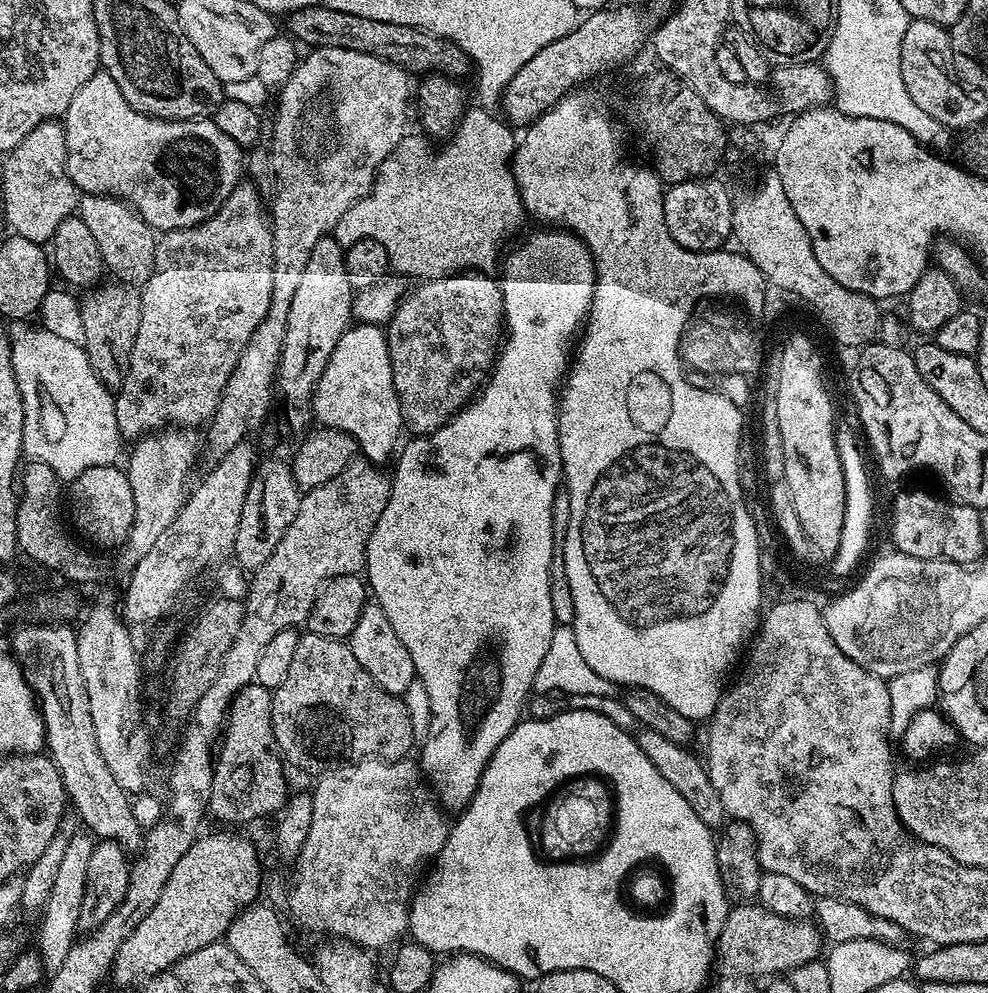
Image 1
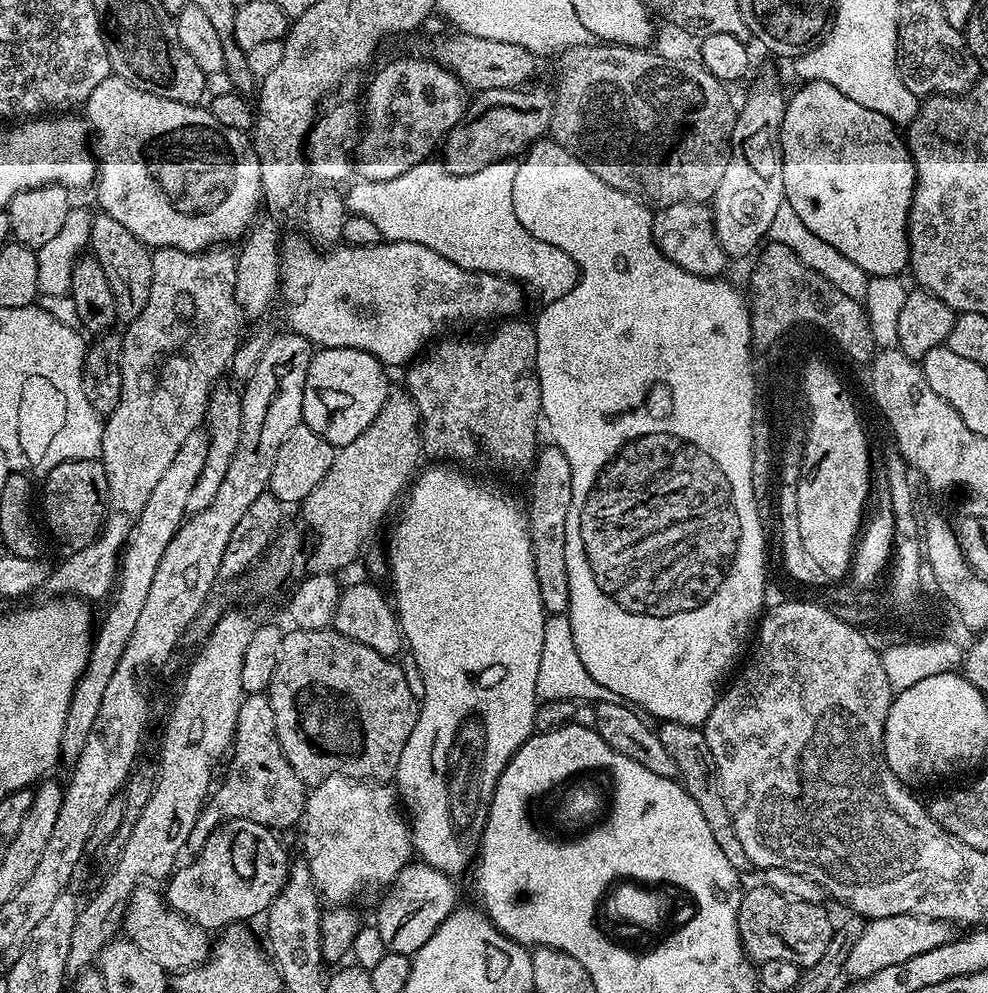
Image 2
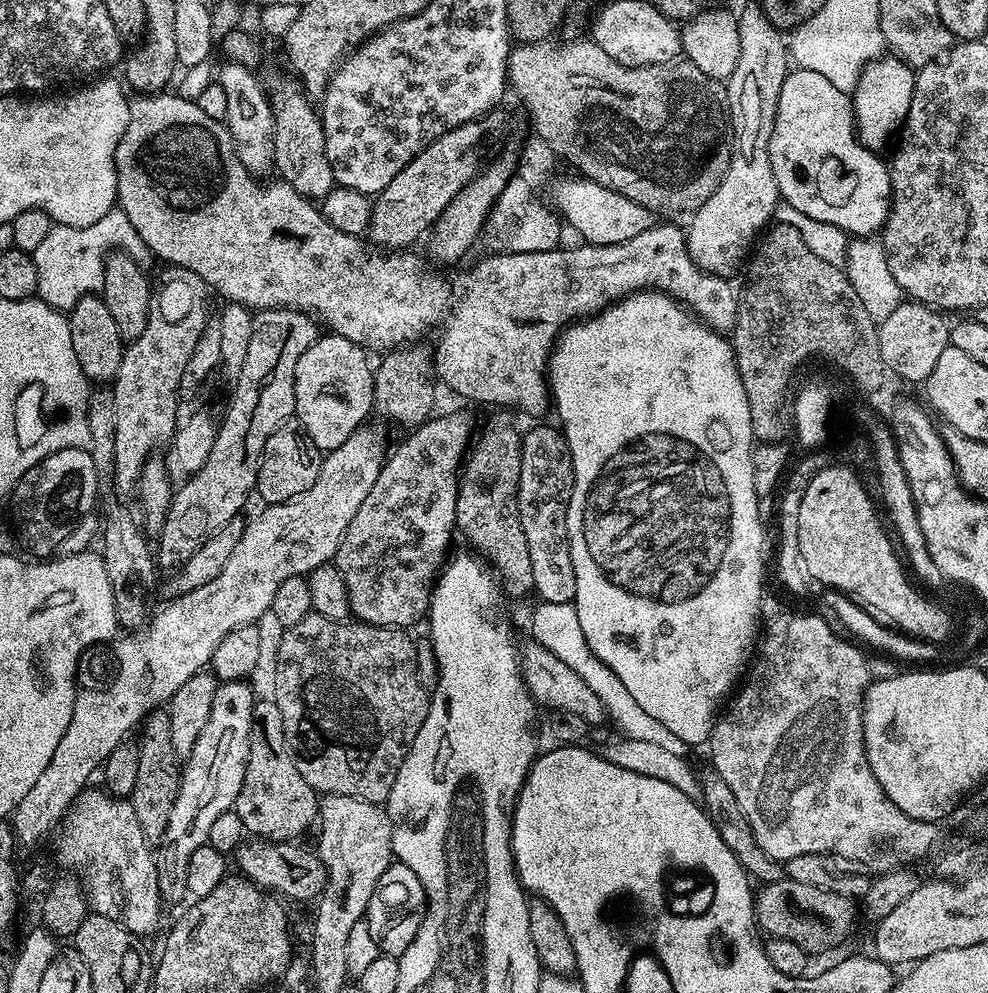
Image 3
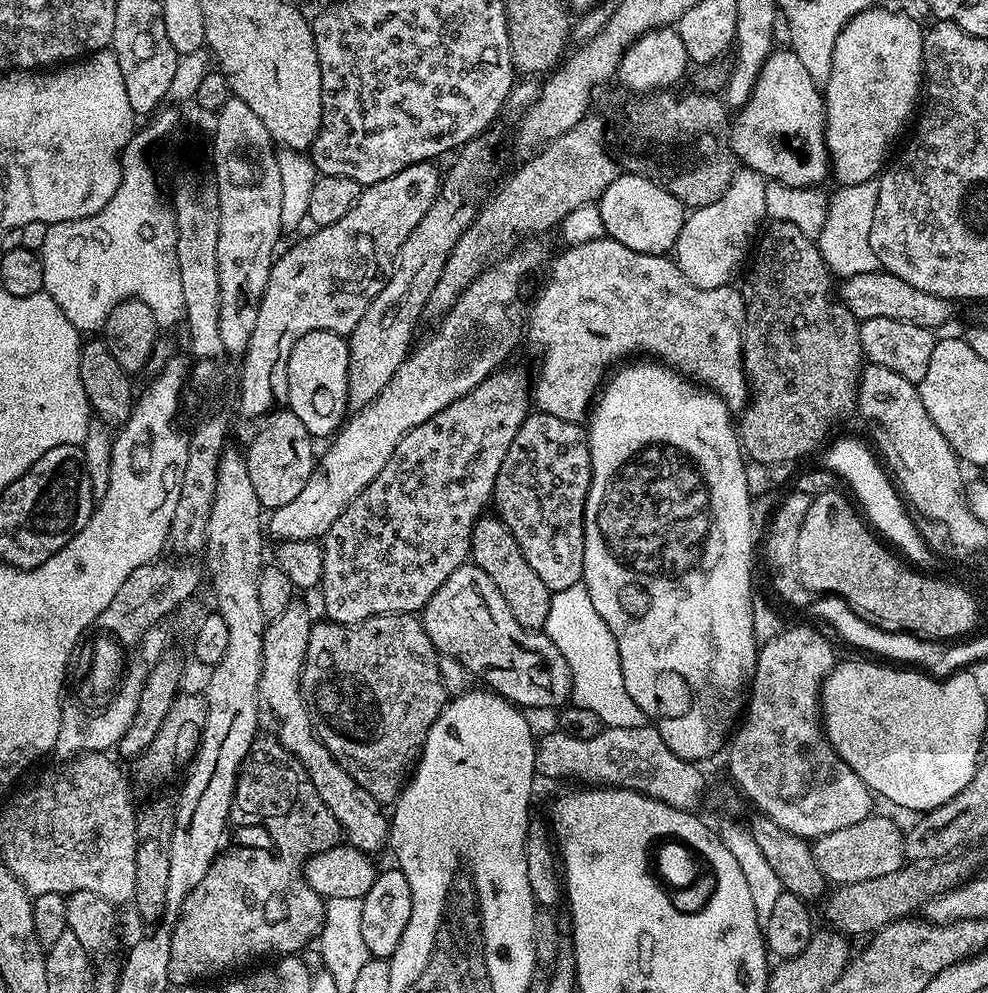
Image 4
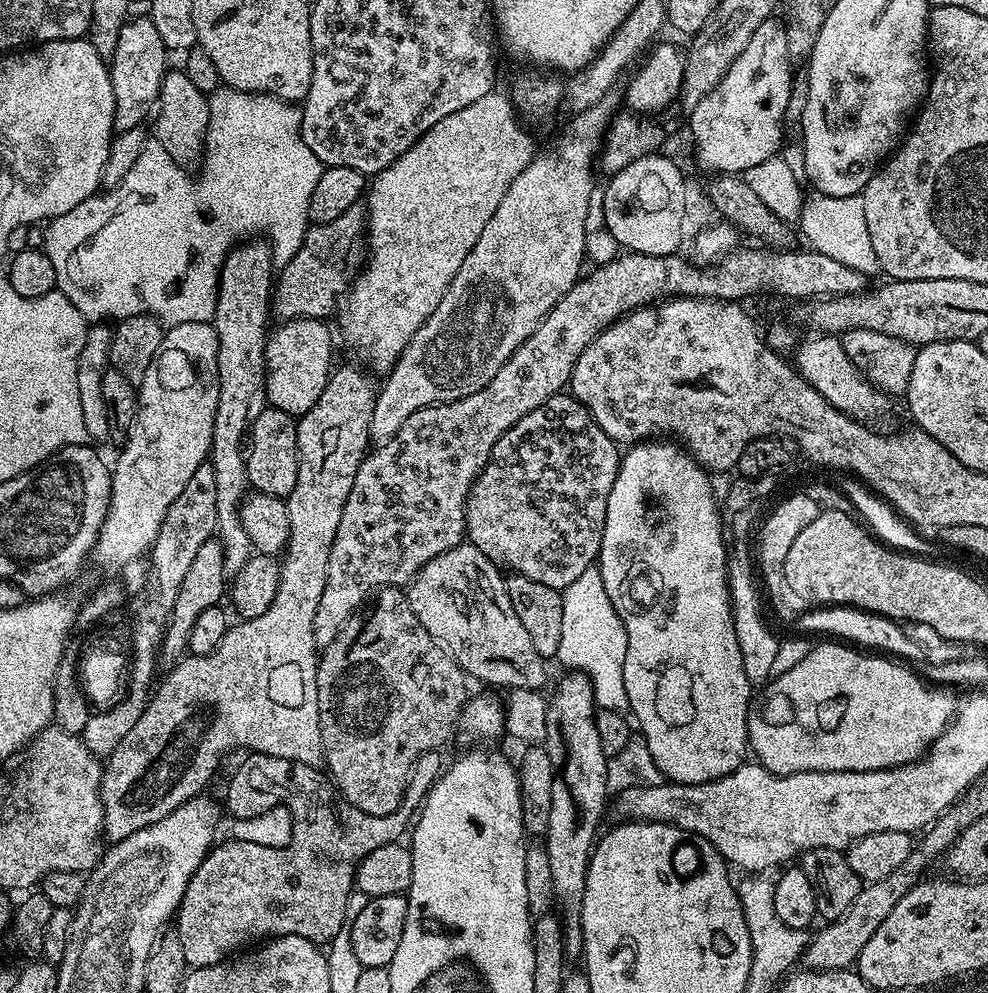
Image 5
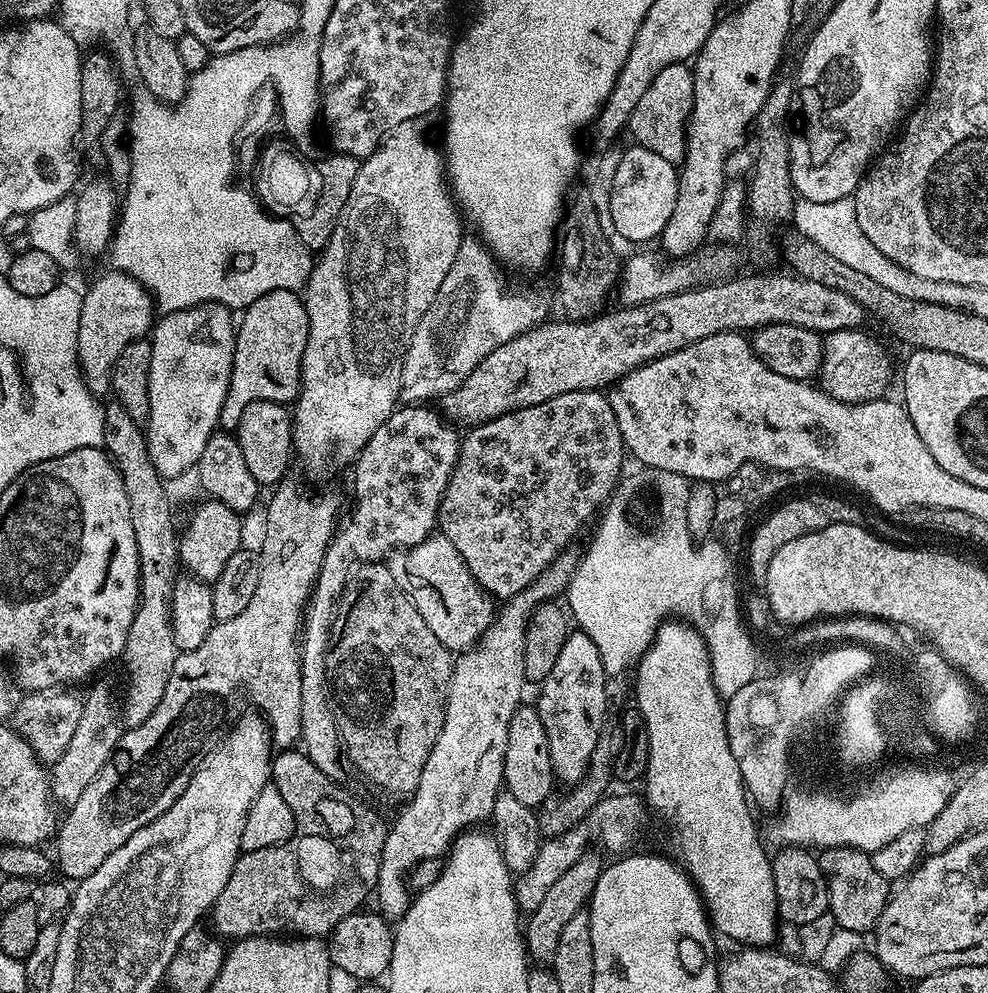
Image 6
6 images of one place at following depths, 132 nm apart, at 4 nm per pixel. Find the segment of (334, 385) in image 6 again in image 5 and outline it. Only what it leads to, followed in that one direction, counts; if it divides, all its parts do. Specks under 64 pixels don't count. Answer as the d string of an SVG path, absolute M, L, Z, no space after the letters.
M494 90L490 94L486 94L486 98L478 98L478 102L474 102L470 106L462 106L462 110L454 110L454 114L446 114L446 118L442 118L442 122L430 126L430 130L426 130L426 134L422 134L422 138L418 138L418 142L414 142L414 146L410 146L410 150L406 150L406 154L398 157L386 170L375 173L371 177L370 187L366 192L366 259L363 261L358 275L351 281L346 299L338 312L338 317L340 316L339 339L341 336L345 346L352 348L353 354L357 356L355 359L365 369L371 370L373 373L381 372L381 374L391 372L392 367L398 362L398 358L406 350L410 338L414 338L414 334L424 325L426 318L430 318L430 314L434 314L438 302L442 302L442 298L454 282L462 262L466 262L466 254L470 254L470 250L474 250L474 242L478 242L482 230L486 230L486 222L490 222L494 210L498 210L498 202L502 202L506 190L510 190L510 182L514 182L514 178L518 178L518 174L522 174L522 170L526 170L532 157L537 155L538 147L536 148L535 142L532 141L533 133L523 124L524 129L520 122L522 122L521 117L512 100L505 93L503 96L500 90Z

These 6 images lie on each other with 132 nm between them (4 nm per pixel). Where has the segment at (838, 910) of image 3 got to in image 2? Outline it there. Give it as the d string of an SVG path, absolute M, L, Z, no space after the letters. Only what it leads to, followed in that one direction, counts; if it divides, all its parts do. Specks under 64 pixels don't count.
M763 886L749 892L747 889L741 895L738 910L738 934L744 955L757 965L774 962L774 958L801 966L818 962L818 958L822 958L822 954L834 944L832 920L826 909L824 904L791 900Z

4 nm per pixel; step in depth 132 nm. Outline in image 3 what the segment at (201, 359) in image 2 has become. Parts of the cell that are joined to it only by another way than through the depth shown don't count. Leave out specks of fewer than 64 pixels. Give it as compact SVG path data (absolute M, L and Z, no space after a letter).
M176 268L169 280L152 290L146 330L124 349L122 366L110 391L118 402L118 431L114 433L114 478L117 493L135 493L144 473L144 463L153 455L152 447L169 443L176 432L176 405L182 374L191 355L205 339L210 289L185 268Z

